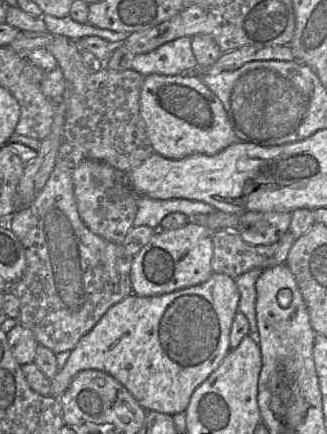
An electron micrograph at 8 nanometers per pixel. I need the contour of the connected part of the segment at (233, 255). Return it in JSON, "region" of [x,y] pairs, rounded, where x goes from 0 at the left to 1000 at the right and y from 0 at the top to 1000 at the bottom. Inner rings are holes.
{"region":[[[719,530],[651,535],[648,620],[709,641],[783,618],[872,608],[905,551],[887,532],[826,565],[765,565]]]}

